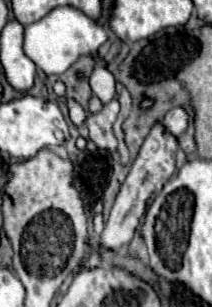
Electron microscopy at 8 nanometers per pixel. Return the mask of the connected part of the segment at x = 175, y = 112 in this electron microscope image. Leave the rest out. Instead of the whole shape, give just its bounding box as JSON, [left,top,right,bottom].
[163,107,189,137]

